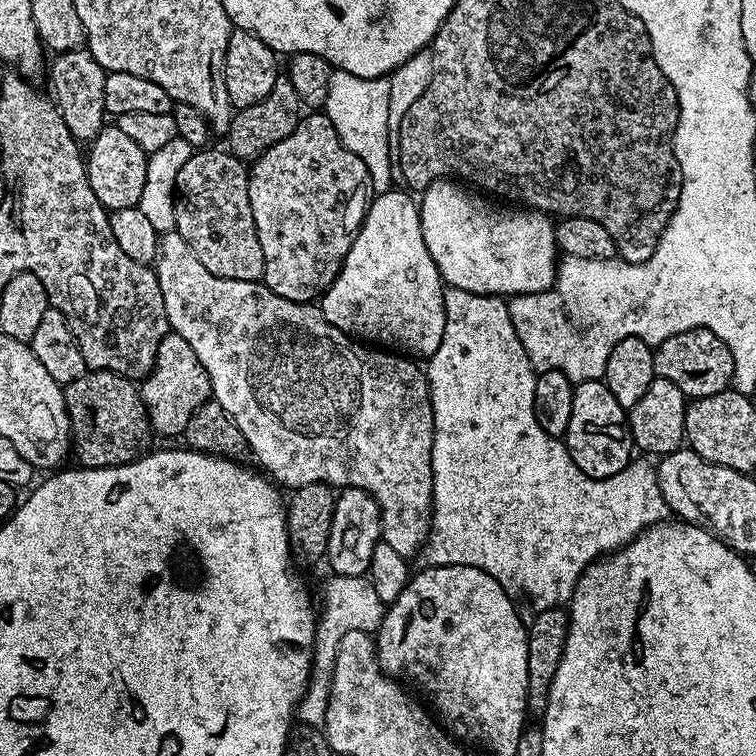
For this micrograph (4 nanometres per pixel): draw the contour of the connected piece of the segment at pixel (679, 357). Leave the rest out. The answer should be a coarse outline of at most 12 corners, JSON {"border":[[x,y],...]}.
{"border":[[691,328],[655,345],[656,375],[692,400],[727,392],[726,342]]}

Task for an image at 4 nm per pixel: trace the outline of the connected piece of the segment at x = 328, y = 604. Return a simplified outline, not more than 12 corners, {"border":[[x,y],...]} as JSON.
{"border":[[367,575],[337,576],[315,621],[295,715],[323,725],[338,642],[372,634],[386,606]]}

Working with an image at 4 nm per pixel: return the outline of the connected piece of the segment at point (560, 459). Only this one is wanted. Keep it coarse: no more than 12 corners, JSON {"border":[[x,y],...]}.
{"border":[[445,287],[422,556],[536,612],[669,519],[534,414],[505,297]]}

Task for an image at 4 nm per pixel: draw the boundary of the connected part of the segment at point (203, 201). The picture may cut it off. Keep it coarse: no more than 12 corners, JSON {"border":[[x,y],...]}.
{"border":[[223,147],[178,170],[175,231],[210,270],[263,281],[249,165]]}

